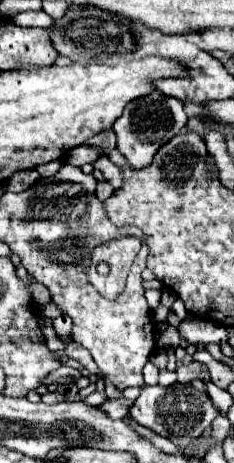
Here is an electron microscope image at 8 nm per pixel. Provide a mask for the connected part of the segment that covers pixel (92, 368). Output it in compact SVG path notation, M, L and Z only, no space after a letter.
M70 343L63 350L63 354L79 362L84 368L86 368L90 374L97 376L101 375L96 363L94 362L91 354L83 347L73 347Z

